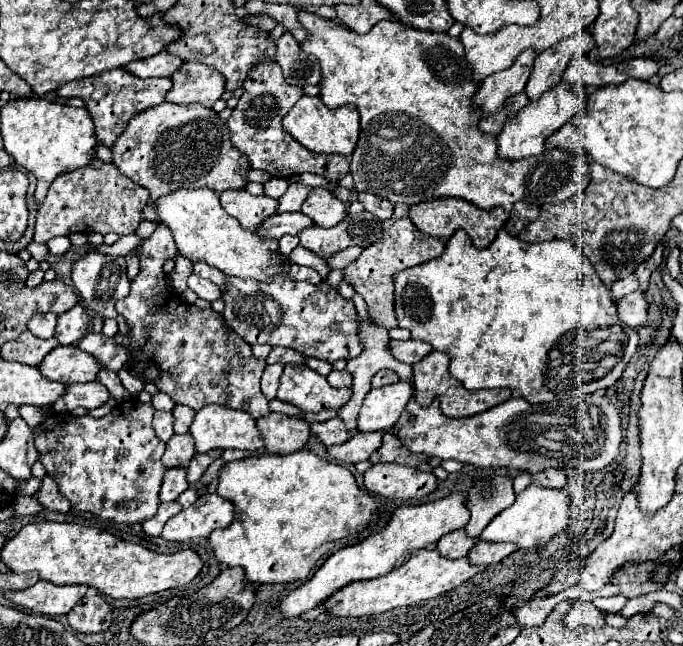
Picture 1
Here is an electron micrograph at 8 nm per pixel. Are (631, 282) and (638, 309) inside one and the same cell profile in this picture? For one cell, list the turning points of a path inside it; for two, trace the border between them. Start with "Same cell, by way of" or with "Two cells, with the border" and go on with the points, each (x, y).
Two cells, with the border (615, 302), (618, 302), (618, 300), (621, 300), (624, 296), (627, 296), (632, 292), (636, 292), (636, 290), (639, 289)

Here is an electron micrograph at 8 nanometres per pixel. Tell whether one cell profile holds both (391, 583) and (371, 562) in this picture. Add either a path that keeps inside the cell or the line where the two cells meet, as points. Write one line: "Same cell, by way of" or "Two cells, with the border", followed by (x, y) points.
Two cells, with the border (329, 597), (352, 582), (372, 580), (372, 578), (385, 576), (392, 572), (392, 570), (403, 566), (410, 559), (412, 552), (432, 547)

